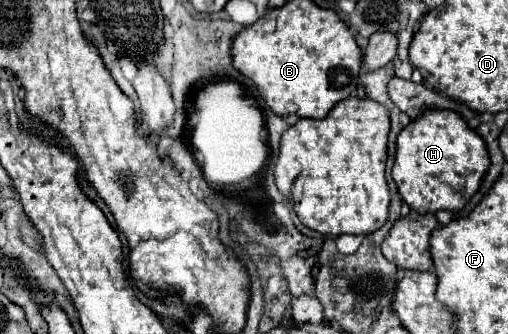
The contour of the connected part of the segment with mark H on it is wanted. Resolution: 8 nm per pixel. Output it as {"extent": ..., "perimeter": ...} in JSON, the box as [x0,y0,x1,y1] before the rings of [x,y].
{"extent":[392,112,490,214],"perimeter":[[[422,112],[402,128],[396,140],[396,160],[392,176],[400,196],[406,204],[424,214],[438,210],[462,210],[470,196],[478,190],[490,160],[484,140],[466,124],[466,120],[452,112]]]}

